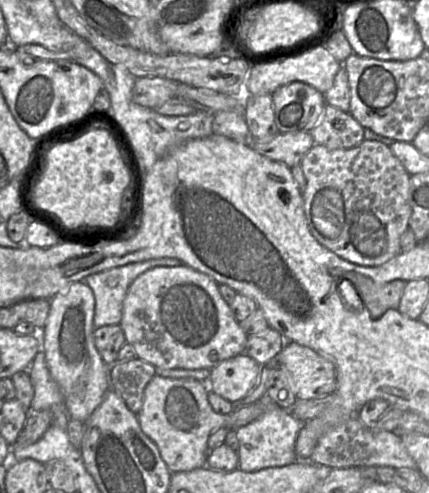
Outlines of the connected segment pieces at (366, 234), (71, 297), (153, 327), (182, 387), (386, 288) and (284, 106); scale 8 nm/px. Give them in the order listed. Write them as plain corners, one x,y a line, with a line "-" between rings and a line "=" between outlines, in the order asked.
363,140
350,149
329,149
315,144
302,158
306,187
303,206
311,234
324,247
341,258
361,266
375,267
392,260
401,250
401,237
410,229
410,174
389,146
379,141
=
83,281
69,285
64,292
58,292
50,299
50,310
43,328
43,348
45,360
52,378
59,385
65,401
69,418
85,422
101,404
111,388
110,366
100,356
94,342
95,297
92,289
=
184,265
156,267
139,275
128,288
119,325
137,358
162,369
212,369
224,360
245,353
248,338
222,298
218,284
206,274
=
155,375
144,390
138,422
142,431
156,444
171,473
186,472
206,466
208,439
222,427
237,429
256,420
266,410
264,400
240,405
229,415
216,413
209,401
209,387
192,378
173,379
=
353,271
345,272
341,279
347,279
354,285
372,319
379,319
389,309
398,309
406,285
402,280
377,284
=
301,81
282,85
272,93
275,124
280,133
291,131
311,131
320,121
326,101
324,94

